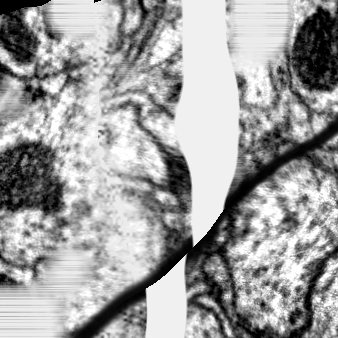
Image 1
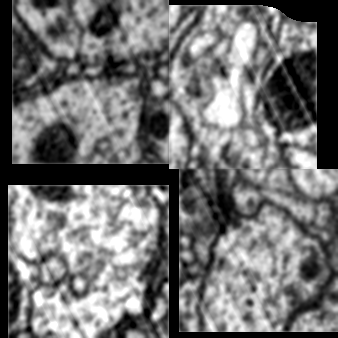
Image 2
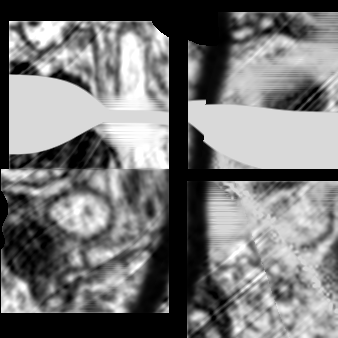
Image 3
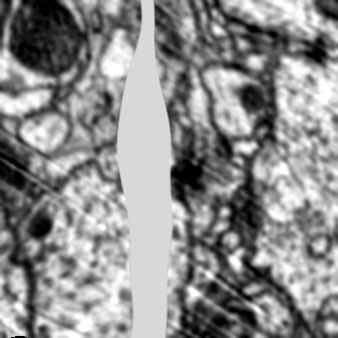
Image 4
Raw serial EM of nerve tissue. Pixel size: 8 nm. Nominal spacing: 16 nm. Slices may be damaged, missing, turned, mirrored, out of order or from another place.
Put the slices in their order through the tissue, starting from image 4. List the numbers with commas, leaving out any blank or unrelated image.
4, 2, 3, 1

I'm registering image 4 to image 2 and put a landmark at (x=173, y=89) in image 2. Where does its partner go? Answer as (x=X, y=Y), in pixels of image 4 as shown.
(x=192, y=47)

